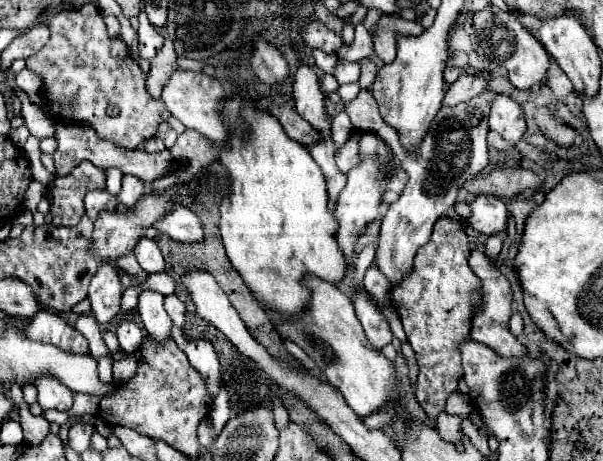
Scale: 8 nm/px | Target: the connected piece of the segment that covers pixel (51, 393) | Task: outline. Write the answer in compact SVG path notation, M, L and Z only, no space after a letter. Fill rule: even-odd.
M42 377L38 383L34 383L38 389L38 403L44 411L56 409L56 411L70 411L74 391L64 387L58 379Z

